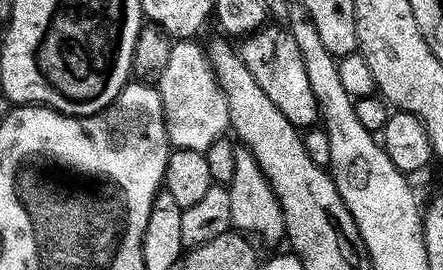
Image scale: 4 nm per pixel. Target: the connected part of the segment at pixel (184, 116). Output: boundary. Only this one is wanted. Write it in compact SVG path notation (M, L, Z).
M196 41L173 42L170 62L166 69L162 69L158 90L162 97L168 142L173 148L205 152L229 130L228 98L222 93L216 74L212 72L207 50L199 47Z

